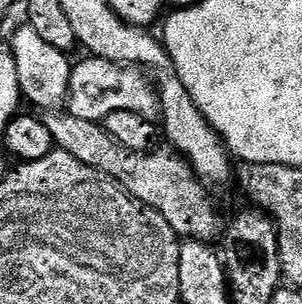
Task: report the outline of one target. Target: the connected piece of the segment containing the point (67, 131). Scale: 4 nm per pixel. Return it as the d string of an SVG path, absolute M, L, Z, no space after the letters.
M68 110L46 111L43 119L47 130L51 130L54 145L60 151L71 154L71 158L79 158L83 166L91 166L115 178L132 196L139 198L139 202L163 214L163 218L167 218L167 224L175 230L178 238L206 242L218 239L223 222L221 224L217 217L217 208L209 197L210 189L194 172L189 161L184 156L175 154L172 147L157 146L147 152L127 150L127 146L115 142L115 138L107 134L104 123L75 118Z

